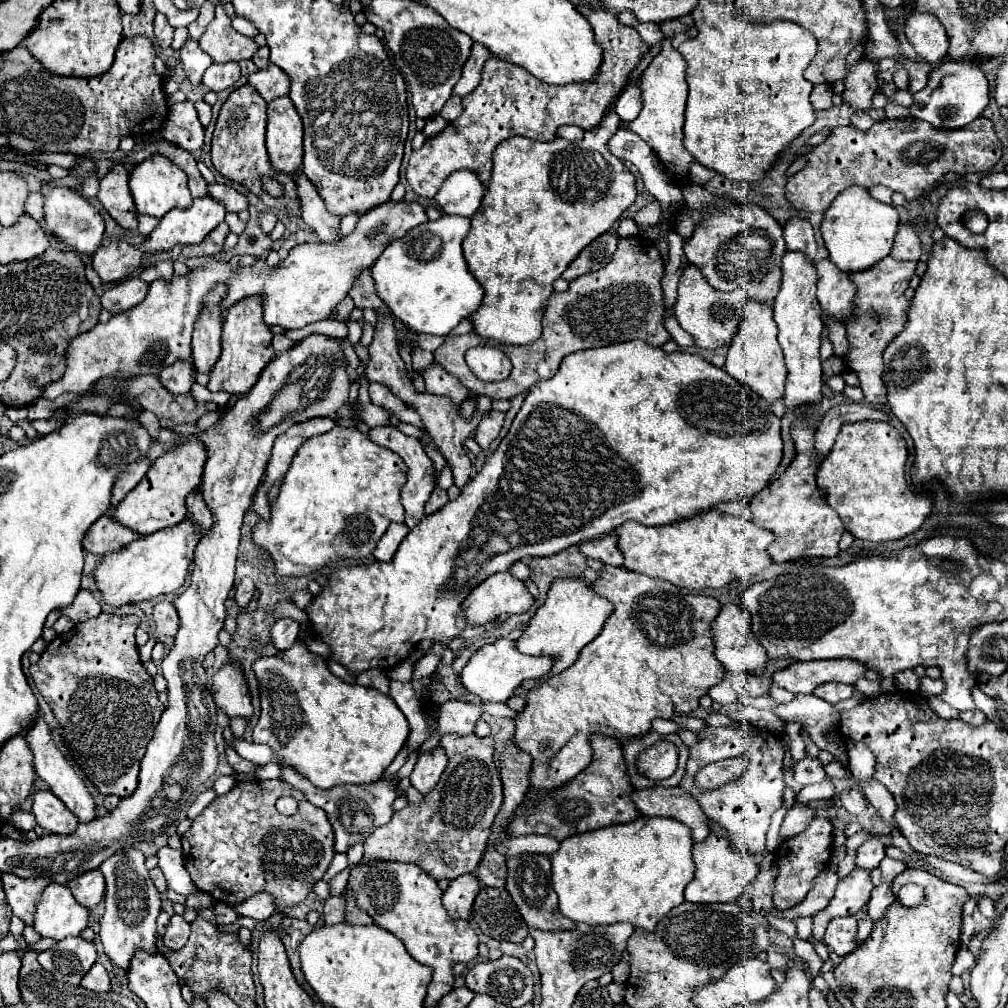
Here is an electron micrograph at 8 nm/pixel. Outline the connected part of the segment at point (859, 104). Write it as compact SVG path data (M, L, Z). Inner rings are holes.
M861 58L855 68L849 68L849 74L845 76L843 84L845 84L845 90L841 96L845 104L865 110L869 114L871 112L875 114L875 110L871 108L871 98L879 88L877 86L877 62Z

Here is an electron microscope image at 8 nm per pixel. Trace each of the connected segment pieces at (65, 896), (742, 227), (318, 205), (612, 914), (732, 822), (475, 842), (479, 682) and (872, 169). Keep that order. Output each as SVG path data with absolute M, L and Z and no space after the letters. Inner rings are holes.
M51 882L37 904L33 928L43 938L65 940L69 936L79 936L87 928L87 922L89 908L73 898L67 884Z
M733 204L725 210L725 214L717 214L717 218L701 222L685 244L687 260L695 264L705 274L709 284L721 292L735 290L749 280L761 280L771 266L779 264L785 252L787 248L781 224L763 208L751 204Z
M297 174L297 192L301 198L301 210L303 210L303 220L317 232L319 240L325 244L337 244L343 240L343 236L339 236L339 226L341 226L341 218L331 214L321 196L317 194L315 186L303 176Z
M641 816L637 822L607 826L583 834L569 836L561 842L559 850L551 856L551 884L559 896L559 912L573 922L583 922L589 926L603 926L615 922L629 922L635 928L653 932L657 922L667 916L667 912L681 902L685 886L693 880L693 860L691 860L691 834L681 822L671 818L649 818Z
M741 724L743 728L707 728L699 732L699 742L689 748L689 762L687 762L687 772L685 778L681 780L681 788L689 790L699 802L705 814L715 820L725 832L729 844L737 852L745 852L751 856L761 856L765 850L765 834L769 830L771 816L777 808L783 806L783 788L785 788L785 778L783 778L783 750L785 744L781 742L779 736L759 730L755 726ZM735 756L747 756L749 764L745 772L731 782L723 784L721 788L715 790L701 790L695 784L695 774L721 758L735 758Z
M441 736L441 746L447 752L449 764L439 784L421 804L409 804L401 812L395 812L389 824L377 828L365 840L365 858L413 862L425 868L435 880L453 880L475 872L485 854L491 824L503 806L503 788L499 768L493 762L493 744L493 736Z
M497 638L493 644L479 648L463 668L459 680L467 692L479 696L483 702L505 702L525 680L545 678L555 664L555 658L549 656L527 656L517 650L517 642L509 638Z
M911 116L903 120L879 120L867 132L859 132L853 126L833 128L831 136L807 156L807 166L787 178L785 194L795 208L809 212L825 212L835 196L851 184L865 188L883 184L913 200L921 198L927 188L943 184L947 174L967 176L993 170L1001 158L1001 150L1003 146L993 123L983 117L961 130L935 130Z

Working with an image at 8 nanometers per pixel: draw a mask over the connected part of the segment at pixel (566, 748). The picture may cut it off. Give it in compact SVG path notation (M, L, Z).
M615 566L603 568L601 578L593 588L613 602L613 616L605 622L601 634L579 652L575 664L527 692L525 708L515 716L515 744L533 758L529 770L531 788L525 794L531 802L539 800L547 790L563 788L593 762L591 734L605 734L619 742L645 736L655 718L689 716L697 710L699 698L725 678L725 668L715 656L711 634L711 624L721 610L721 604L715 598L683 594L665 580Z

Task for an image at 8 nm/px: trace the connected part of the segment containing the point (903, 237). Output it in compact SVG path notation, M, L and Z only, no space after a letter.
M901 222L895 234L891 256L895 260L919 260L921 256L921 240L911 222Z

